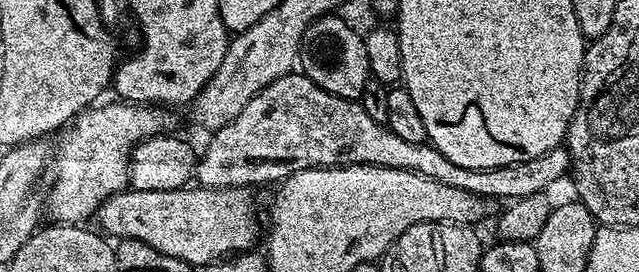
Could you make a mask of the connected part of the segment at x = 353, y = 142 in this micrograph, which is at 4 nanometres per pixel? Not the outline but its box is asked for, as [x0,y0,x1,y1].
[194,70,571,202]

